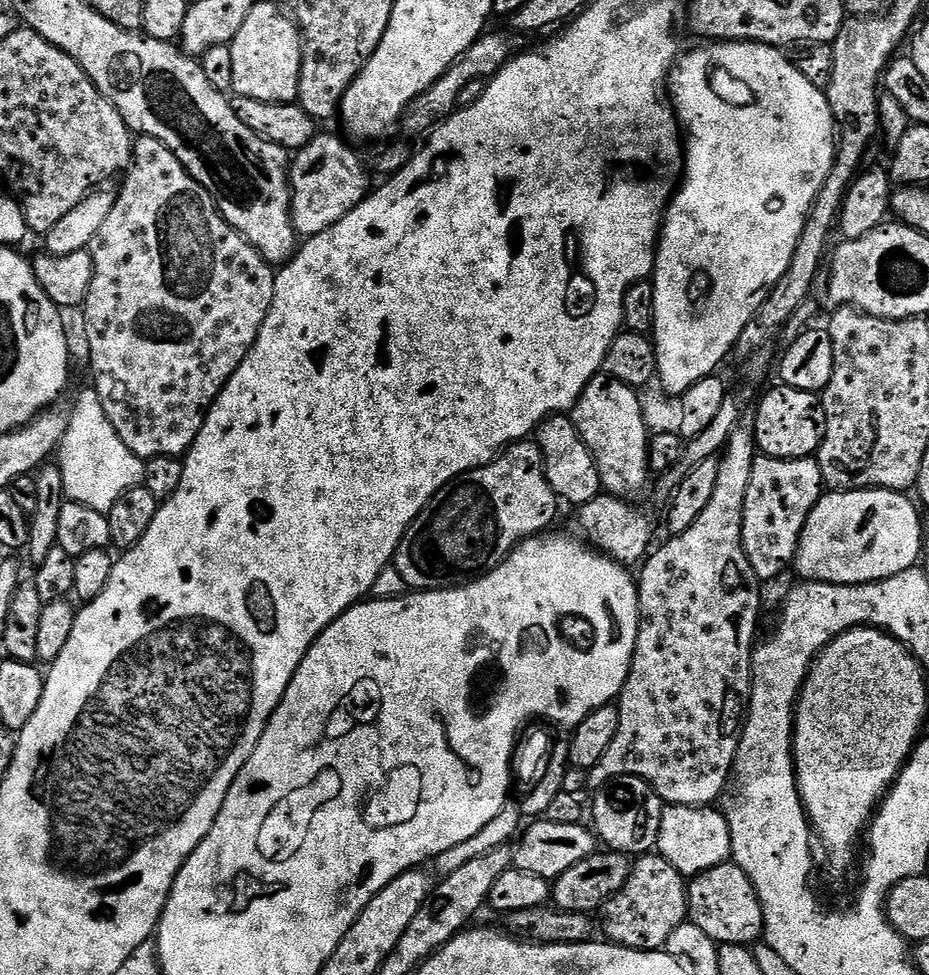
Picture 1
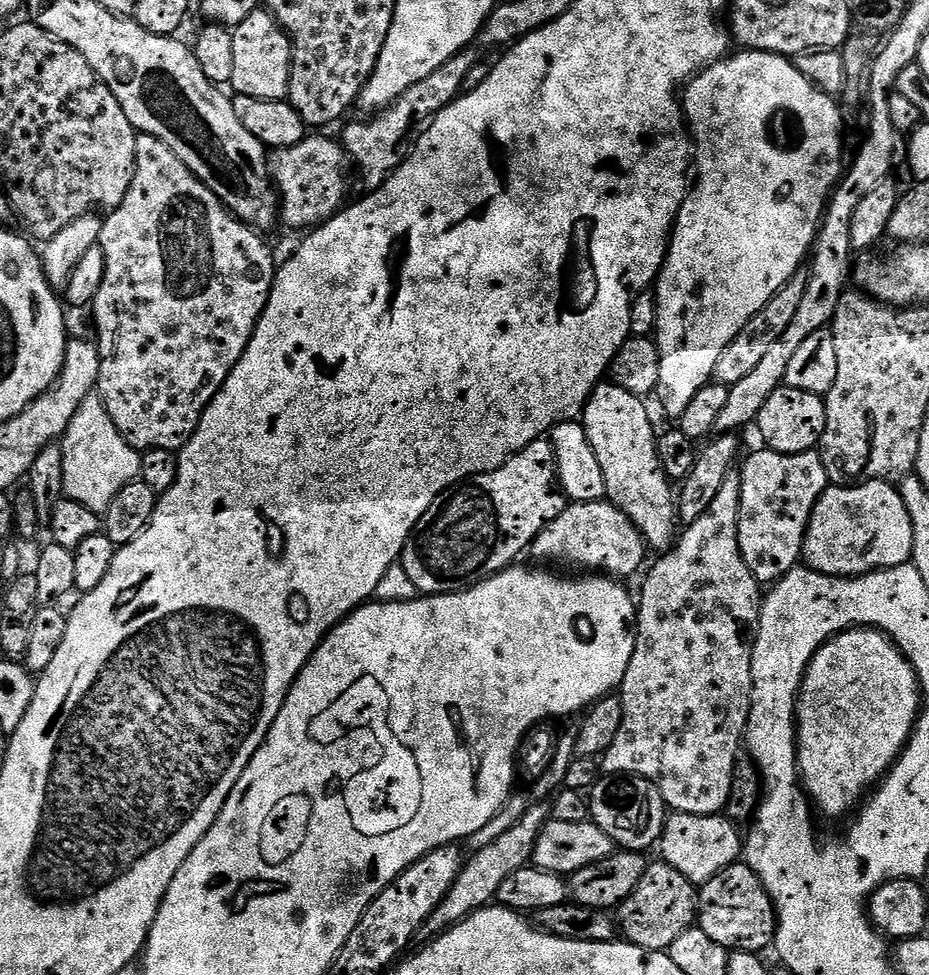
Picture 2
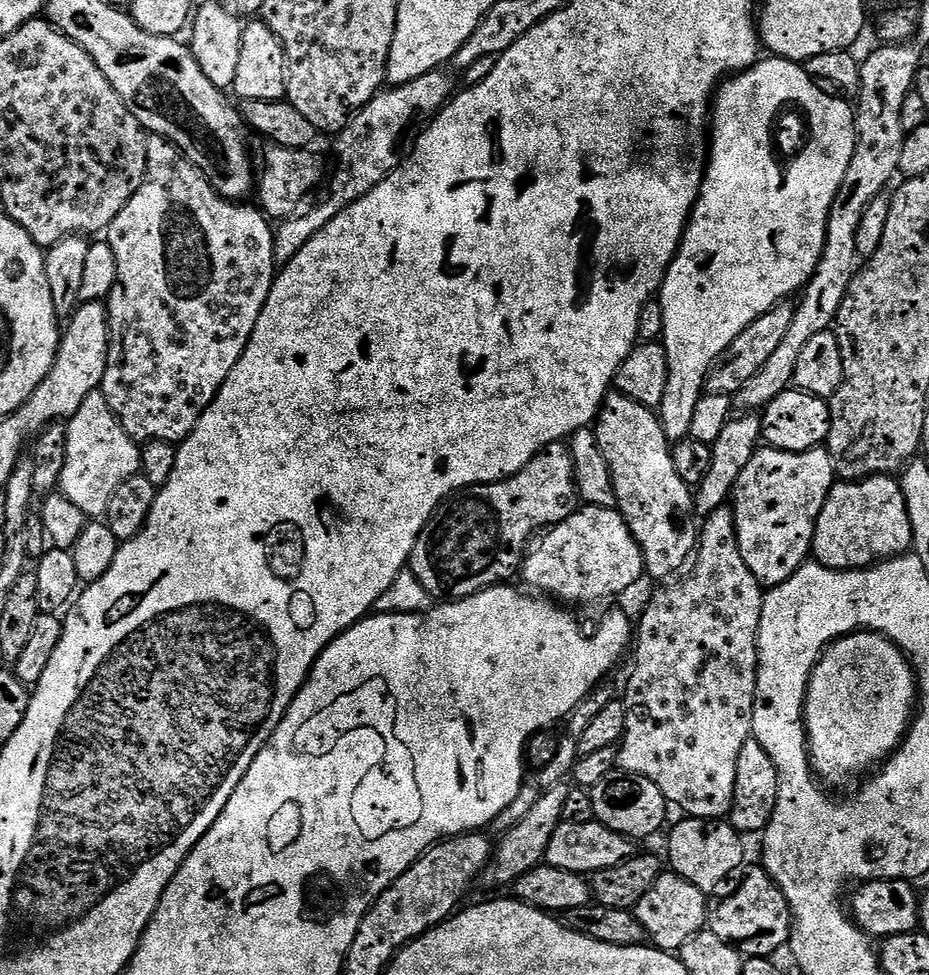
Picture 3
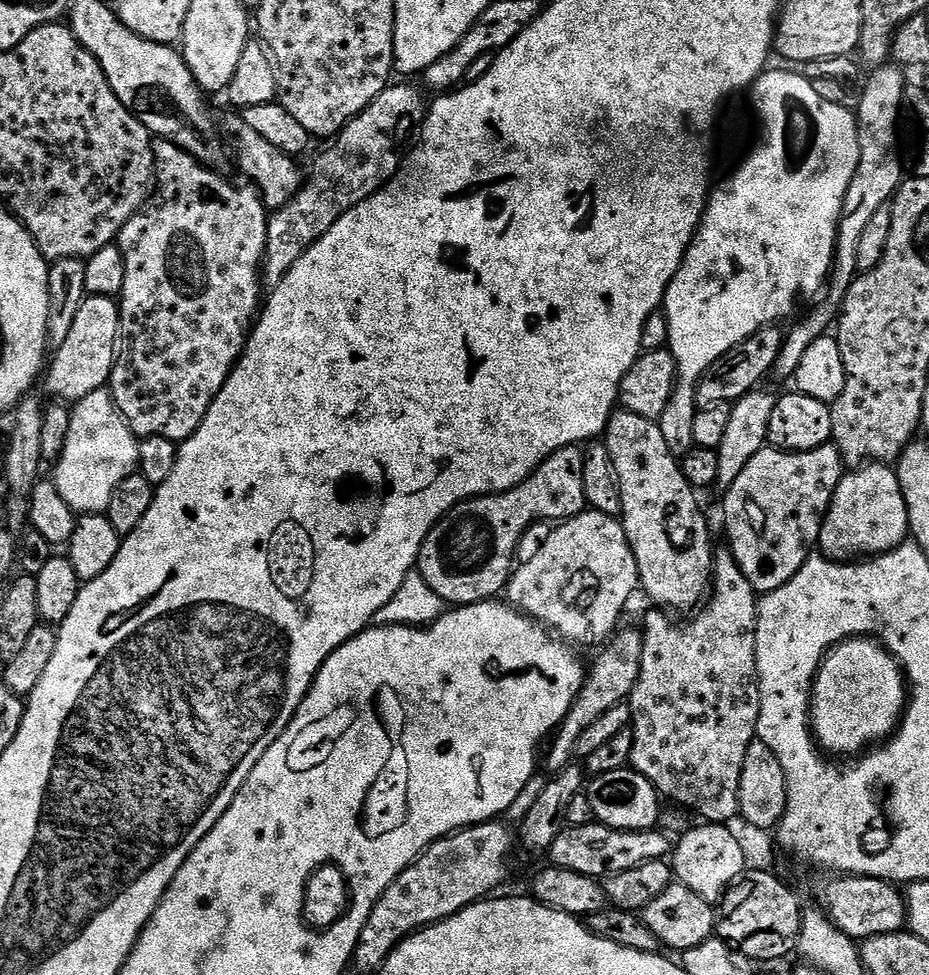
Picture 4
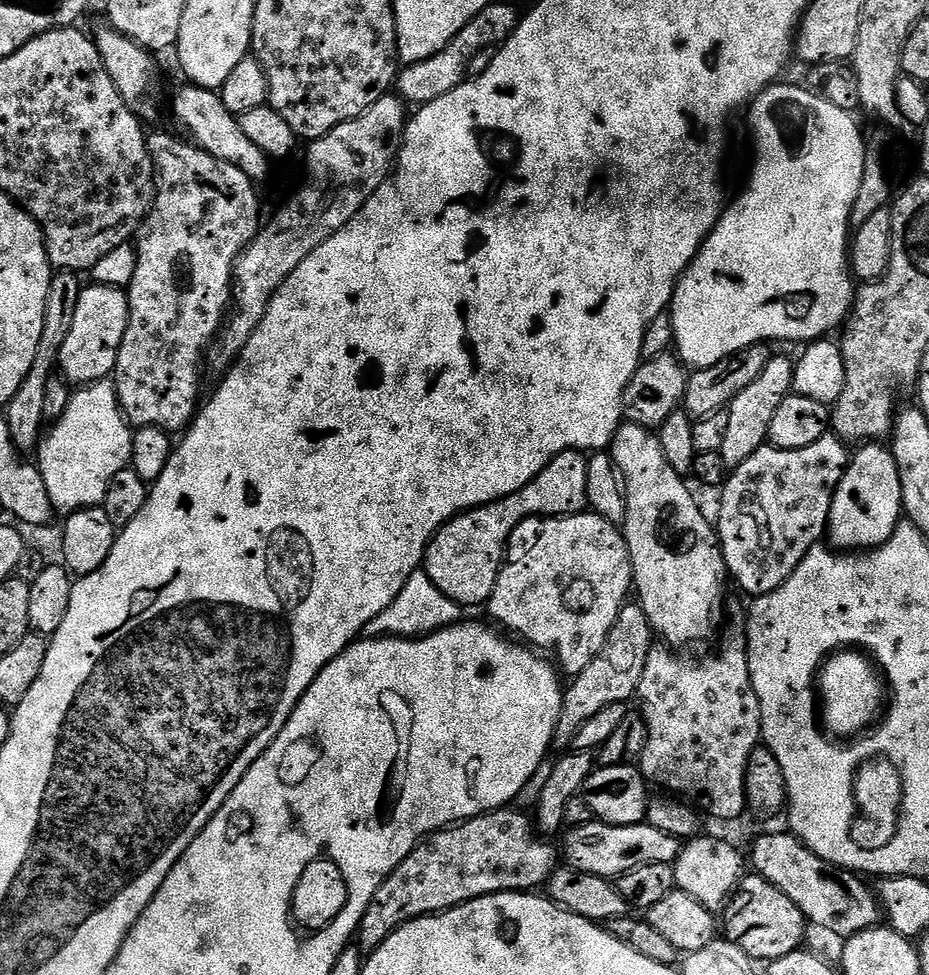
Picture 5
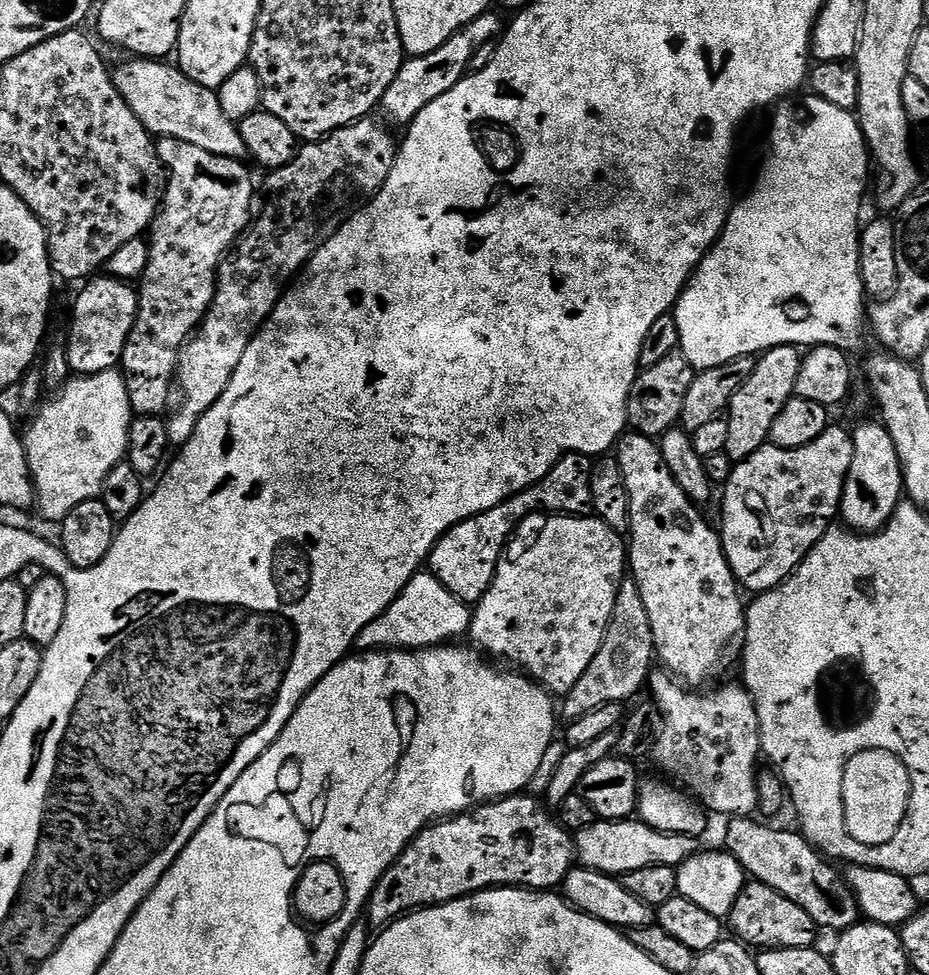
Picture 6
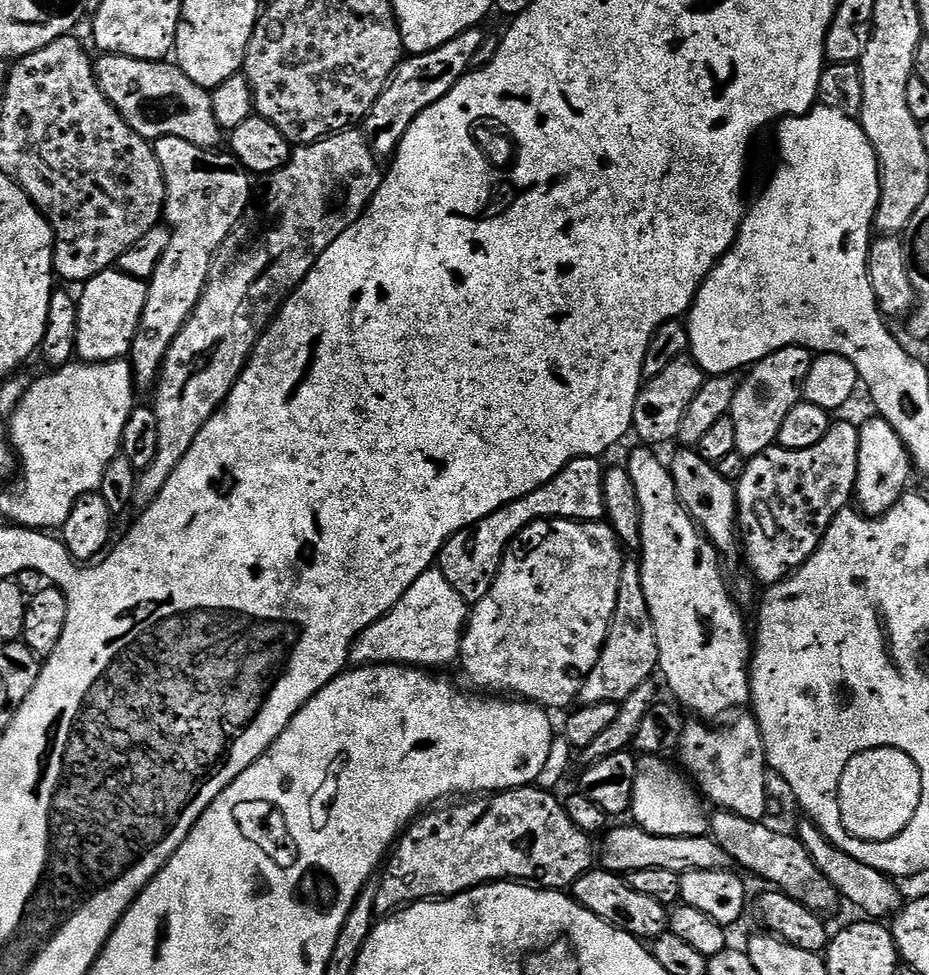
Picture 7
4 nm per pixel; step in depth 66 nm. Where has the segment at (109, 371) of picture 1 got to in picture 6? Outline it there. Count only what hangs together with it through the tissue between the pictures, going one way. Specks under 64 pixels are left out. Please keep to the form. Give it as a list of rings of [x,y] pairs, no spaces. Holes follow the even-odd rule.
[[[169,136],[156,140],[156,153],[164,166],[166,183],[160,210],[147,237],[150,262],[138,281],[138,314],[120,364],[133,413],[136,416],[163,417],[169,407],[168,395],[171,397],[174,392],[180,351],[210,310],[216,293],[216,273],[220,271],[220,261],[233,251],[236,241],[253,219],[254,204],[252,208],[252,176],[243,168],[245,165],[241,161],[210,154],[210,150],[201,150],[199,146],[190,146],[190,142]]]

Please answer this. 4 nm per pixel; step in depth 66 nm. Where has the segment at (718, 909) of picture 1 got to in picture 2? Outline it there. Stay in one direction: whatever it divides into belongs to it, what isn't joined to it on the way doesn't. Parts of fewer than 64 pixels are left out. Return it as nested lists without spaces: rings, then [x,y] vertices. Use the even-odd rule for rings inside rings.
[[[737,862],[710,878],[710,882],[699,885],[698,926],[718,946],[733,952],[764,954],[776,942],[776,907],[758,874],[748,864]]]

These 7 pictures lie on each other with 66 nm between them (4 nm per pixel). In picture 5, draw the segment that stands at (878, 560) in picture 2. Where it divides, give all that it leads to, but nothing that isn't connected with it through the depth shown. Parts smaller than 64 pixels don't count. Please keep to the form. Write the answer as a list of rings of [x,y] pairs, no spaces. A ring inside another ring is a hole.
[[[869,442],[857,447],[851,453],[848,469],[844,471],[842,482],[834,494],[834,502],[830,506],[827,539],[836,550],[871,550],[880,548],[894,534],[894,530],[902,523],[902,482],[898,478],[898,466],[892,457],[891,447],[880,442]]]

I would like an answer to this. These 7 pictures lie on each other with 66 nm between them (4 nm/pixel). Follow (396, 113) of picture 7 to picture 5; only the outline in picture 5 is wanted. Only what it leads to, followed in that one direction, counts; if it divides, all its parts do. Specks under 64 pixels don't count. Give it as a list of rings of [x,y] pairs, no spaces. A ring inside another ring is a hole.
[[[490,2],[473,20],[446,45],[438,54],[426,58],[417,64],[409,64],[396,77],[395,91],[401,100],[409,105],[423,106],[442,98],[442,94],[450,94],[459,84],[463,84],[468,76],[470,62],[474,62],[474,54],[487,48],[496,48],[510,38],[518,23],[518,12],[512,4],[496,4]]]

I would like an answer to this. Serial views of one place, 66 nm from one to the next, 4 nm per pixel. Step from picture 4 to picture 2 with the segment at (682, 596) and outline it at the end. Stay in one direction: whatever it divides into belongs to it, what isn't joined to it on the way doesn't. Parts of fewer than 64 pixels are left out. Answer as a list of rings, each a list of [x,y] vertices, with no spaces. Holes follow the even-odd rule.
[[[602,382],[590,394],[582,413],[582,423],[590,446],[594,446],[594,455],[598,457],[598,466],[602,466],[602,478],[606,482],[606,499],[613,504],[644,535],[647,547],[663,554],[678,540],[678,500],[674,495],[673,481],[664,472],[664,463],[660,460],[658,432],[652,429],[652,420],[648,417],[648,408],[643,399],[630,390],[611,382]]]

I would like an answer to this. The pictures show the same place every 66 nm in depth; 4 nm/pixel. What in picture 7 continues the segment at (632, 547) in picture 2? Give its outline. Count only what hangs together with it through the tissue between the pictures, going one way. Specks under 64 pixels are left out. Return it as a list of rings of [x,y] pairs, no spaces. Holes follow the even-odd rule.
[[[552,520],[547,525],[548,533],[541,538],[525,556],[505,555],[500,568],[496,571],[494,582],[486,594],[486,598],[475,601],[471,605],[466,631],[460,637],[460,655],[458,665],[464,671],[464,676],[473,684],[473,689],[484,694],[507,694],[512,698],[519,698],[540,705],[545,710],[564,708],[568,710],[577,703],[584,680],[594,670],[594,662],[598,662],[600,648],[608,637],[608,627],[614,614],[614,606],[618,602],[618,584],[622,576],[622,568],[626,556],[622,551],[620,539],[616,536],[611,524],[607,522],[585,522],[582,520]]]

